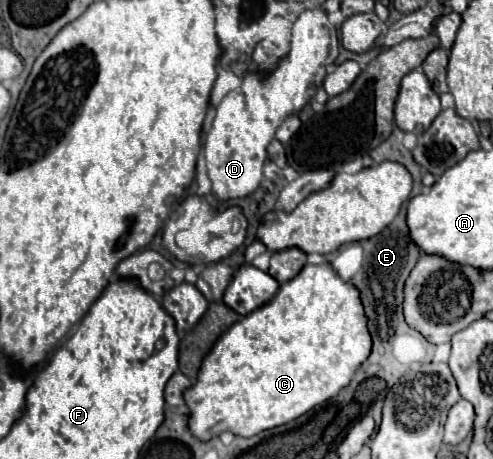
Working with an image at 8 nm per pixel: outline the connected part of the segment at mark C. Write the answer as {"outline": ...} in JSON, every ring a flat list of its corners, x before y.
{"outline":[[328,262,318,266,306,264,292,280,280,286,278,294,268,304,232,324,212,346,198,370,198,382,184,390,188,428,200,442,208,442,224,430,250,438,262,430,296,420,348,386,370,350,372,338,366,328,364,308,360,308,358,290,350,282,344,282]]}

